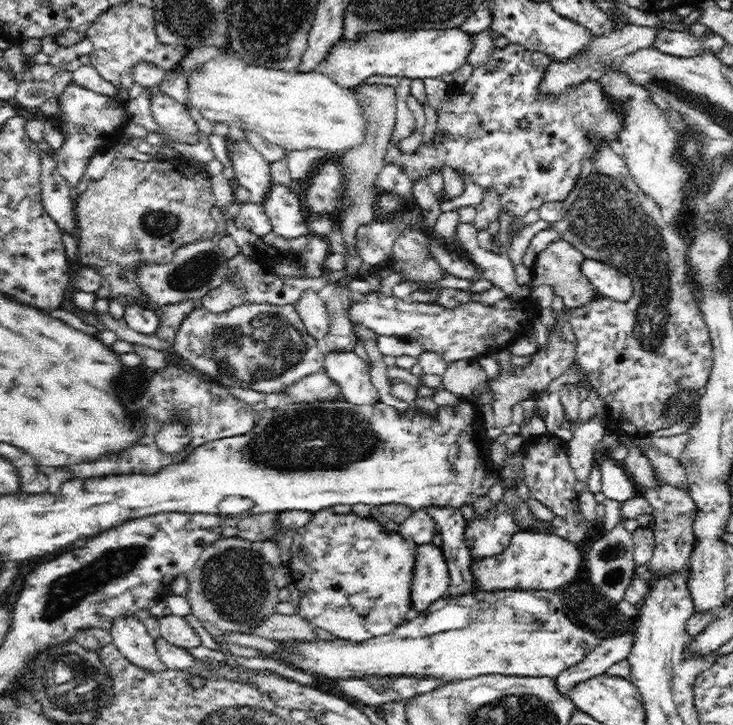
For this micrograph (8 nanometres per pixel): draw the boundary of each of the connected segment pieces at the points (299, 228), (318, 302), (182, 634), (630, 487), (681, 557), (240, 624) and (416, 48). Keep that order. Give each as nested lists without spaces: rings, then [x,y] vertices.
[[[278,185],[273,186],[272,192],[263,207],[270,217],[273,232],[288,241],[312,236],[309,230],[310,221],[302,212],[298,194]]]
[[[306,288],[295,307],[303,317],[304,324],[307,324],[308,332],[322,341],[323,336],[328,332],[328,315],[326,315],[325,302],[318,297],[318,292],[313,288]]]
[[[164,615],[160,618],[159,635],[170,644],[180,648],[192,650],[202,647],[202,638],[190,626],[185,617]]]
[[[613,458],[602,459],[601,467],[601,490],[607,498],[623,503],[637,493],[637,485],[627,469]]]
[[[656,477],[656,486],[650,488],[639,487],[639,493],[642,494],[652,505],[654,516],[654,541],[655,551],[653,559],[649,565],[656,564],[656,568],[674,569],[684,568],[689,564],[692,553],[696,547],[699,547],[699,538],[692,528],[691,520],[689,520],[689,510],[696,505],[695,497],[692,496],[691,487],[678,488],[672,484],[661,482]]]
[[[240,537],[221,538],[204,550],[196,568],[187,576],[189,589],[187,597],[191,600],[193,614],[202,622],[204,628],[220,644],[220,634],[226,630],[248,633],[248,628],[264,620],[264,616],[274,613],[274,606],[279,603],[279,589],[274,585],[274,570],[264,560],[258,546]]]
[[[424,30],[424,31],[372,31],[361,33],[358,37],[348,38],[342,36],[330,46],[328,52],[318,61],[322,64],[320,72],[325,74],[345,91],[352,91],[364,86],[370,76],[397,76],[398,78],[439,78],[447,72],[458,70],[466,63],[467,56],[472,48],[471,36],[462,30]]]

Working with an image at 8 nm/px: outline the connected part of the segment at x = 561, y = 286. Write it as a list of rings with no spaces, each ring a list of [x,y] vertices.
[[[562,239],[553,242],[543,253],[539,254],[539,261],[533,270],[532,286],[548,284],[548,286],[552,286],[555,294],[562,296],[566,306],[573,309],[585,307],[586,304],[600,296],[594,283],[582,270],[583,262],[587,260],[587,256],[571,242]]]

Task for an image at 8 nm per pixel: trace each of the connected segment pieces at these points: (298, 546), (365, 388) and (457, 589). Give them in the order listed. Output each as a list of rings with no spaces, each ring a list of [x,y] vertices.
[[[330,509],[312,513],[311,520],[297,529],[289,552],[288,568],[299,590],[300,614],[314,628],[324,628],[346,640],[366,640],[390,634],[416,614],[412,588],[416,546],[399,532],[388,531],[375,519],[365,520],[353,512],[336,514]]]
[[[356,353],[325,354],[323,366],[341,389],[340,399],[350,406],[376,408],[376,404],[382,404],[382,395],[370,378],[369,366]]]
[[[435,501],[424,508],[435,521],[435,525],[440,528],[439,532],[443,540],[441,547],[451,572],[451,587],[448,595],[468,592],[475,580],[474,560],[465,543],[467,521],[460,509],[460,506],[436,505]]]

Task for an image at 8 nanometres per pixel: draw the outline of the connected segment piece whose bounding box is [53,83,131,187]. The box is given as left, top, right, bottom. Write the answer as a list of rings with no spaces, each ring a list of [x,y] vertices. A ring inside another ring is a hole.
[[[76,83],[69,84],[59,96],[60,114],[53,123],[64,135],[63,145],[55,150],[60,174],[66,177],[72,187],[83,180],[91,158],[98,153],[115,149],[124,140],[123,132],[131,122],[125,103],[104,96],[104,93],[92,92]]]

